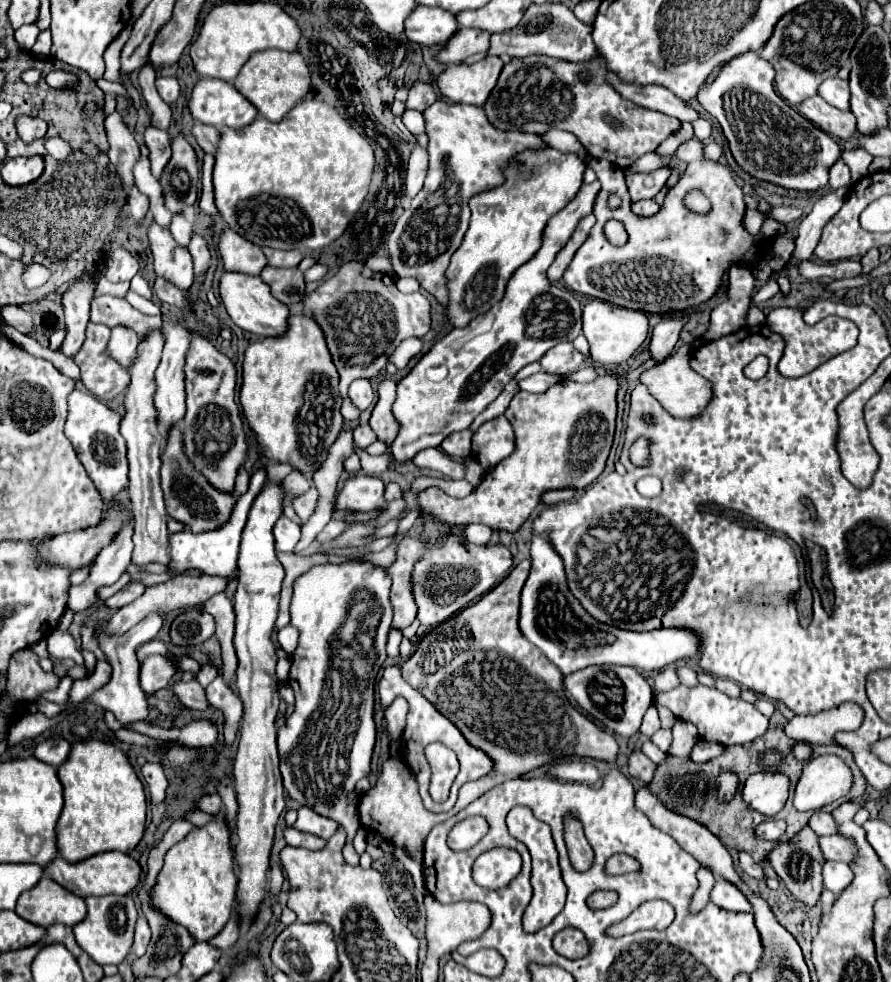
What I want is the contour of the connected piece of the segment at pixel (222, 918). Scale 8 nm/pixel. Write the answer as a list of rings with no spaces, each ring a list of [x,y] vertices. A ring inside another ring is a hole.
[[[216,813],[214,817],[208,825],[194,827],[192,835],[186,835],[166,853],[166,863],[152,889],[152,905],[186,927],[196,941],[212,939],[226,925],[236,899],[232,833],[224,815]]]

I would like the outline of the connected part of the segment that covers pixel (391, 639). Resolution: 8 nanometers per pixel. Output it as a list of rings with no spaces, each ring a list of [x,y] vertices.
[[[392,629],[390,635],[388,635],[388,655],[390,657],[396,657],[398,655],[398,645],[402,641],[402,631],[396,631]]]

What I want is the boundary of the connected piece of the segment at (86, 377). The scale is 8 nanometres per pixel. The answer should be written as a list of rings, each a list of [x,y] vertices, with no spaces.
[[[90,323],[86,329],[86,341],[74,355],[82,383],[100,401],[114,401],[128,387],[128,373],[106,355],[108,337],[108,327]]]

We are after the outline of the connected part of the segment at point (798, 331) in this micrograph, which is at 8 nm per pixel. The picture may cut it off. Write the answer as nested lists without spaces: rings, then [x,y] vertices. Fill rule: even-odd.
[[[785,306],[771,310],[767,315],[766,325],[772,332],[782,335],[782,339],[786,343],[778,369],[782,375],[788,375],[788,377],[804,375],[804,373],[812,371],[812,367],[818,367],[822,361],[828,361],[832,357],[850,350],[856,345],[859,335],[856,325],[847,319],[829,316],[814,326],[808,326],[802,321],[801,310]]]

